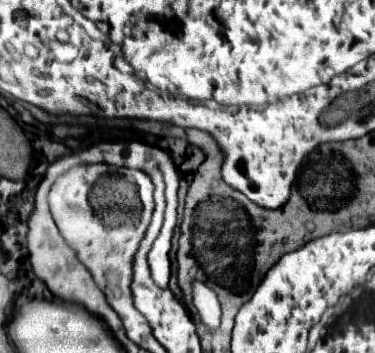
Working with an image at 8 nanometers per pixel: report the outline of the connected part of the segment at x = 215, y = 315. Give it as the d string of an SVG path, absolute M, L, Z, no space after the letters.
M193 281L191 289L193 289L193 305L199 313L201 323L209 331L215 331L221 325L221 303L215 291L203 281Z

